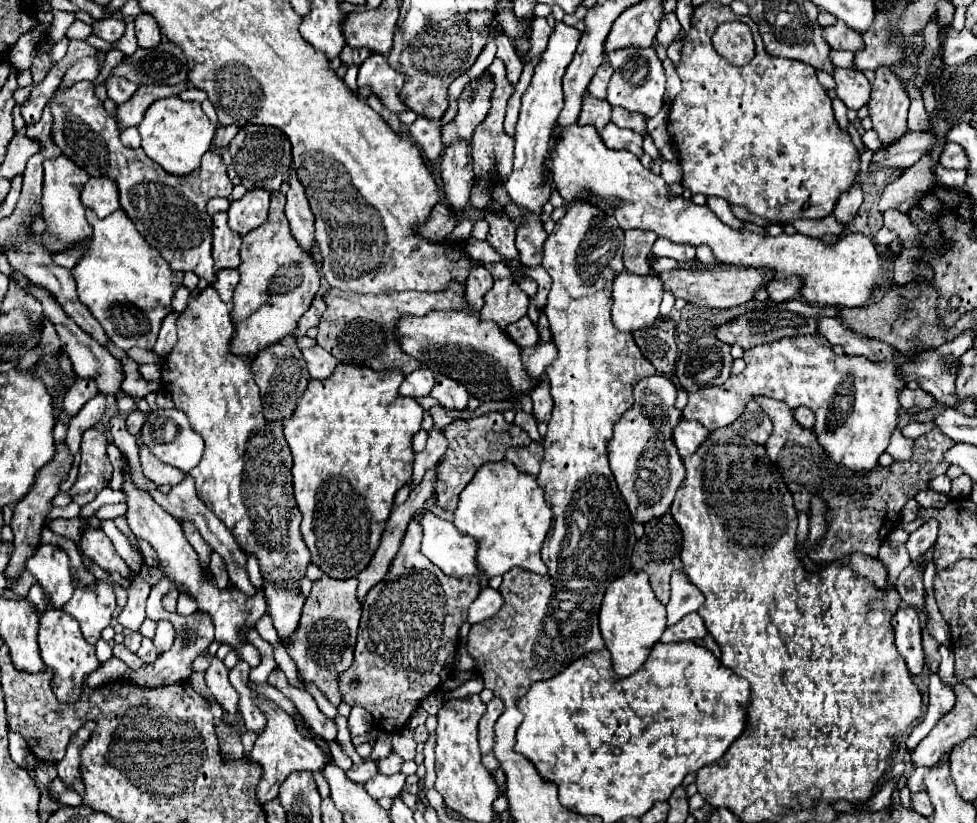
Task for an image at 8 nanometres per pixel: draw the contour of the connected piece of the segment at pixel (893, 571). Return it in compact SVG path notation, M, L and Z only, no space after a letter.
M885 540L879 548L879 560L887 566L889 570L889 584L893 584L897 580L897 576L903 572L903 568L907 568L909 564L909 554L905 544L901 546L891 546L889 540Z

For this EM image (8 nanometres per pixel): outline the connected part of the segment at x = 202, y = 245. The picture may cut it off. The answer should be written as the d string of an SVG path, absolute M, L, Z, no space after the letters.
M83 80L67 88L67 92L55 94L51 100L55 144L91 178L103 176L117 184L123 212L131 218L147 244L157 248L173 270L193 272L211 286L217 280L217 272L211 258L213 222L207 214L207 200L215 196L229 198L233 190L223 158L209 150L195 172L185 176L167 174L159 164L149 160L141 148L131 150L121 144L115 118L105 112L103 102L97 100L93 90L93 82Z

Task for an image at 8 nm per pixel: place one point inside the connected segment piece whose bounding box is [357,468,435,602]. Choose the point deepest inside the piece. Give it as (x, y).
(397, 524)

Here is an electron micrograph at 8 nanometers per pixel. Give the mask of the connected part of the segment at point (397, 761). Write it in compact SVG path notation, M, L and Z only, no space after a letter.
M391 752L387 758L383 758L383 760L377 762L377 770L381 774L397 774L401 770L401 764L403 764L403 758L397 756L395 752Z

